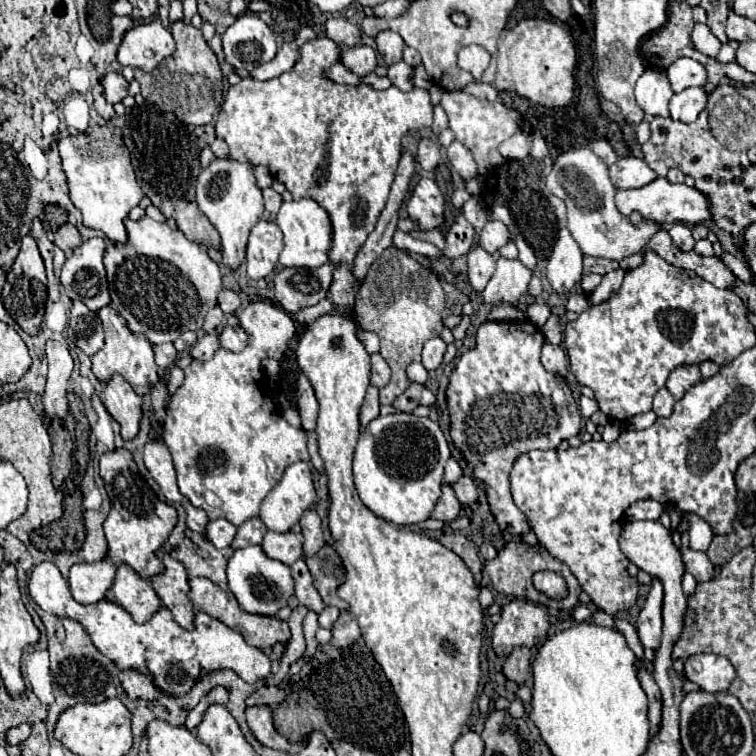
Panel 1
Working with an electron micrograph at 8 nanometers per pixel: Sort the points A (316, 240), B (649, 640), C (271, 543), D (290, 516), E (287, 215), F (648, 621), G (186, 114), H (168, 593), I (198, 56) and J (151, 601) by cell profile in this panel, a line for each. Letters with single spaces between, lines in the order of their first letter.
A E
B F
C
D
G I
H
J

